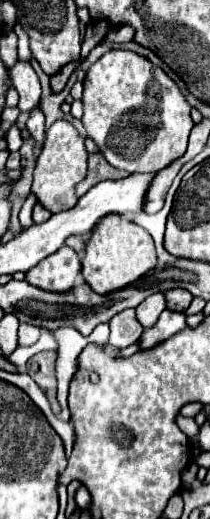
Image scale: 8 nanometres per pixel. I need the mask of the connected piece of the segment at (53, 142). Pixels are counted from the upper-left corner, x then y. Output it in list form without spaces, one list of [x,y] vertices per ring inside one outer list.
[[[56,121],[48,129],[46,143],[38,157],[34,169],[34,183],[32,183],[32,193],[38,197],[38,203],[44,209],[58,213],[76,205],[78,195],[74,193],[74,187],[78,181],[86,177],[86,157],[88,153],[84,149],[84,137],[78,135],[78,131],[68,121]]]

